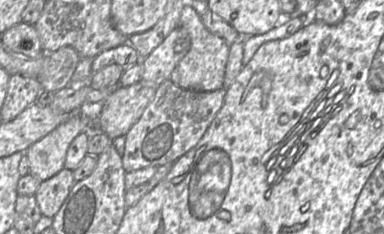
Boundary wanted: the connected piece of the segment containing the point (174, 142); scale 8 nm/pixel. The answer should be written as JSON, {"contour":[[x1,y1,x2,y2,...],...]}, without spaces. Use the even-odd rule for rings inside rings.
{"contour":[[170,78,158,85,152,101,123,139,113,140,122,156,123,168,133,172,145,167,172,165,203,137,223,106,225,88,198,92,177,86]]}

